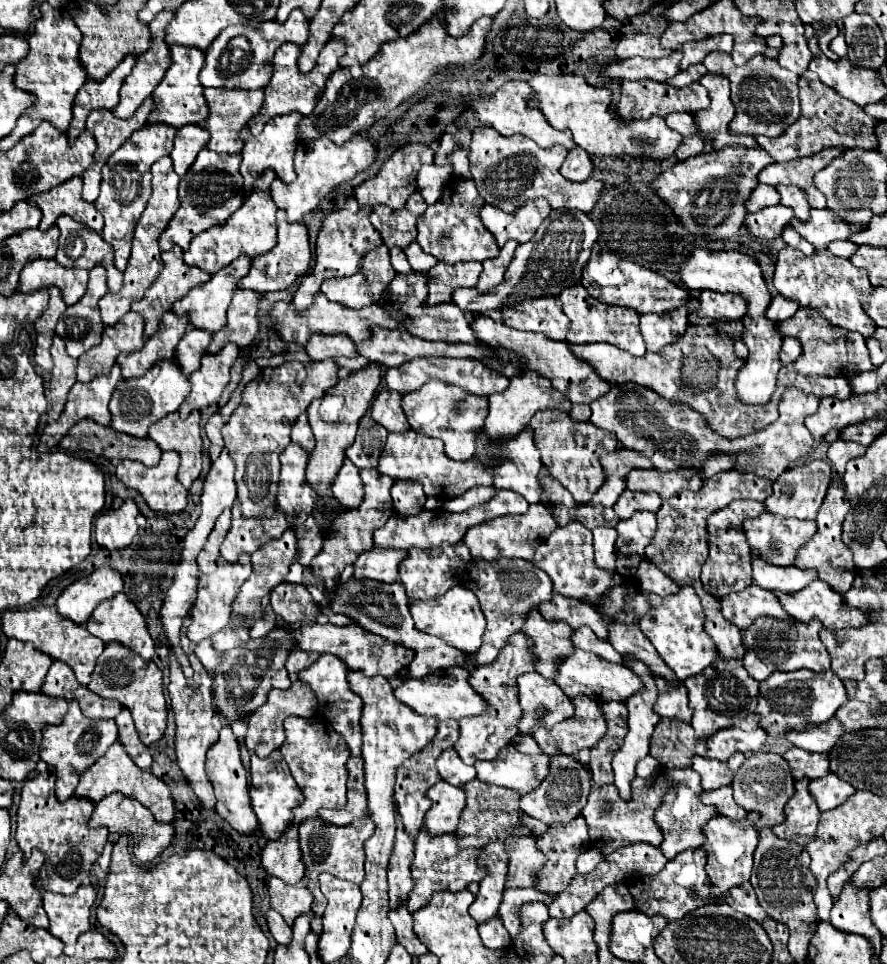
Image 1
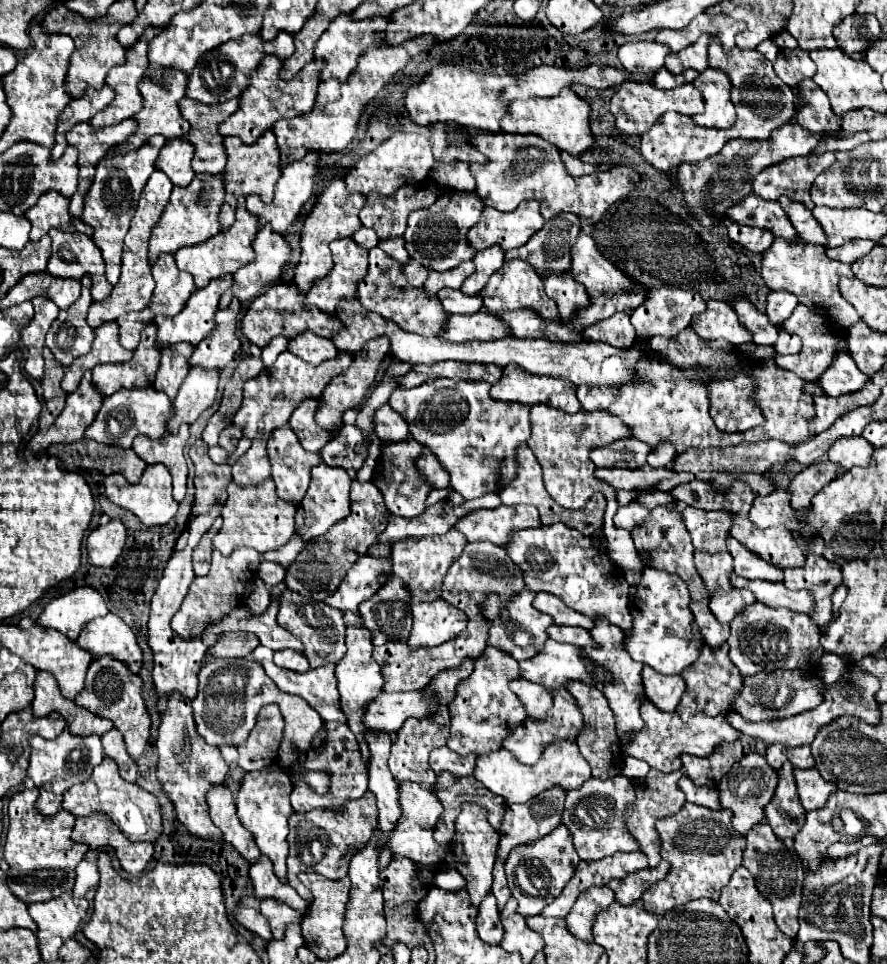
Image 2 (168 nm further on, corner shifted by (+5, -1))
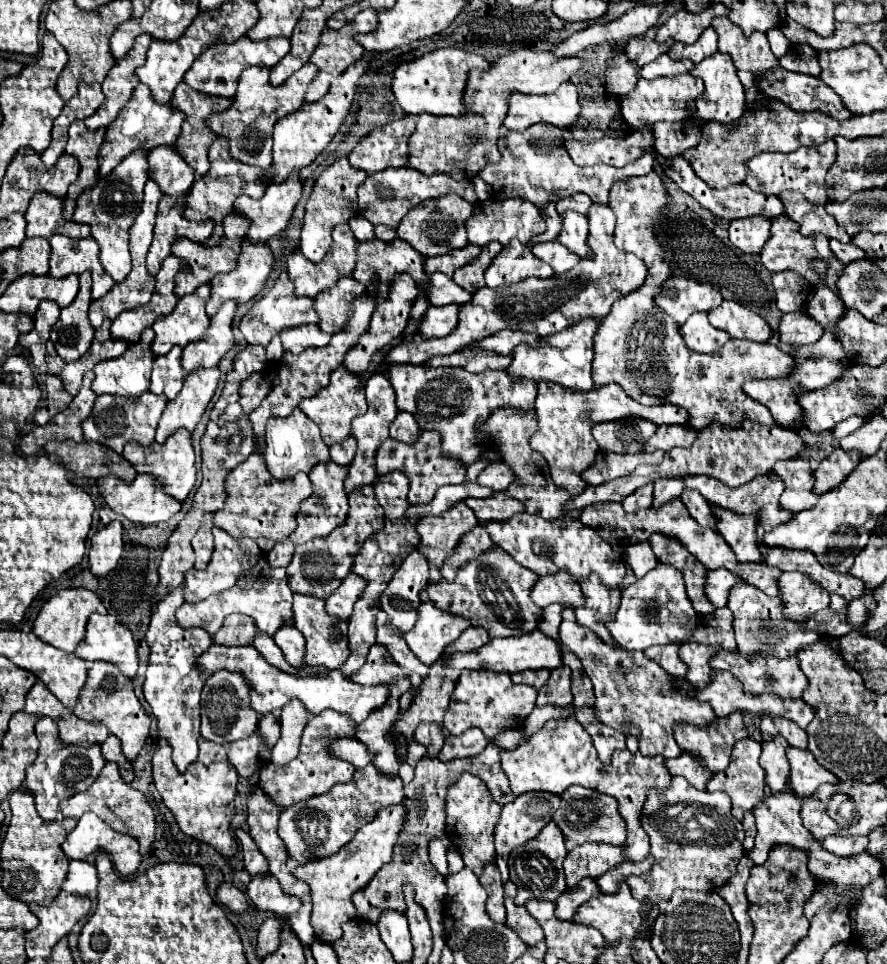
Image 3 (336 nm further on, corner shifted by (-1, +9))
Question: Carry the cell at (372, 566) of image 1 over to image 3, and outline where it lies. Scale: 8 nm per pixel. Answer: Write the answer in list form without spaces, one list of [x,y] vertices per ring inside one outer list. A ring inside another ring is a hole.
[[[348,575],[340,583],[340,587],[326,599],[326,613],[336,619],[348,619],[356,599],[360,597],[360,591],[364,591],[364,583],[360,583],[360,579],[356,579],[354,575]]]

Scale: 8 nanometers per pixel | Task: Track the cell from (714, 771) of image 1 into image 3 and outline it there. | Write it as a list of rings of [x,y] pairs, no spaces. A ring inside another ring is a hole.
[[[736,711],[728,717],[716,719],[710,725],[696,727],[690,723],[676,723],[674,737],[682,751],[702,757],[706,767],[716,773],[728,767],[734,743],[738,739],[746,739],[748,731],[744,727],[742,713]]]

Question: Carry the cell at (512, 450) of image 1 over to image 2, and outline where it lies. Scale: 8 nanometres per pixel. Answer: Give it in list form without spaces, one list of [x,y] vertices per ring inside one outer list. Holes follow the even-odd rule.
[[[434,379],[414,389],[396,389],[388,401],[408,421],[410,435],[422,445],[430,445],[440,465],[450,473],[452,489],[464,499],[502,493],[520,469],[516,459],[518,447],[528,443],[532,433],[526,405],[498,403],[488,391],[490,385],[482,381]]]

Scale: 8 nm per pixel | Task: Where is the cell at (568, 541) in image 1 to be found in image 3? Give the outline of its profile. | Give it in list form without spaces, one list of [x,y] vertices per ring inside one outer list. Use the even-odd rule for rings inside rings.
[[[520,513],[504,523],[492,521],[492,523],[486,523],[484,527],[498,547],[508,551],[520,565],[536,571],[538,575],[552,575],[558,569],[568,569],[568,573],[576,581],[580,581],[588,577],[592,571],[596,571],[602,583],[612,589],[618,589],[626,575],[622,555],[612,551],[612,547],[604,543],[604,539],[596,531],[592,531],[590,527],[584,527],[578,519],[564,517],[564,519],[546,521],[536,515],[532,517],[532,515]]]

